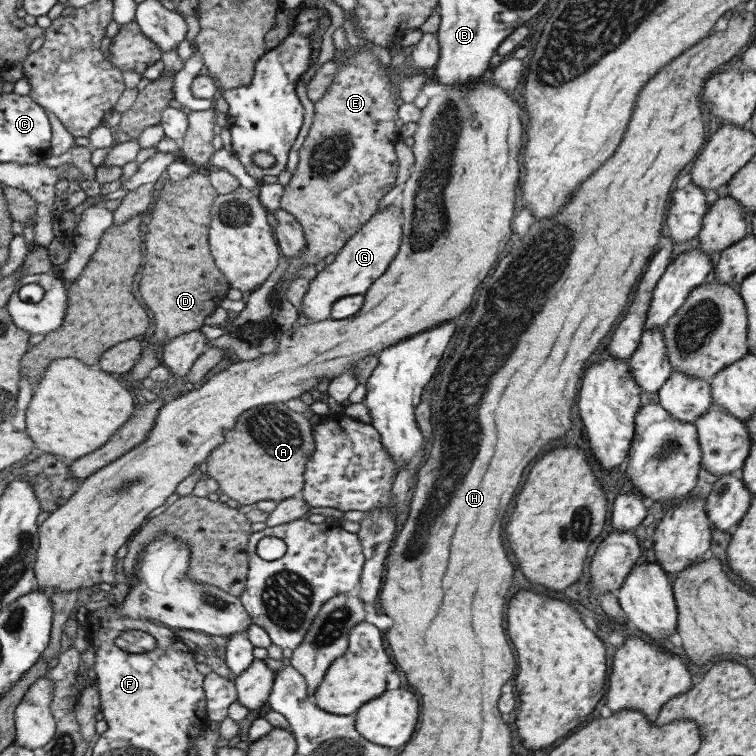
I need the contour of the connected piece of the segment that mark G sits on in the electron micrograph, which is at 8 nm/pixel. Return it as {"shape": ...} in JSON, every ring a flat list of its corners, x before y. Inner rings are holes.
{"shape":[[389,203,380,211,375,211,357,230,331,264,308,282,308,289,301,300,301,314,311,322,331,319,331,308,335,300,347,296,362,295,388,268,397,255,401,242,401,208,398,203]]}

